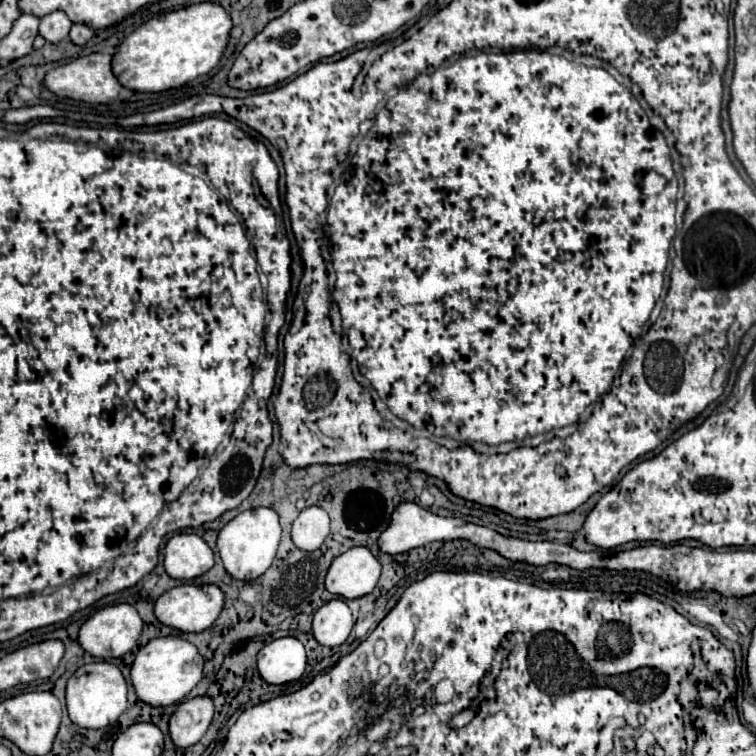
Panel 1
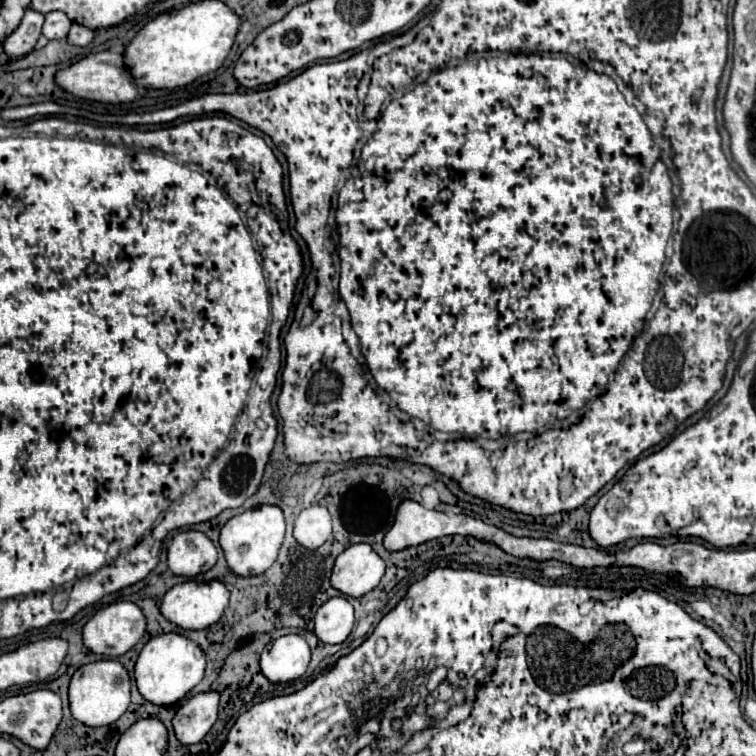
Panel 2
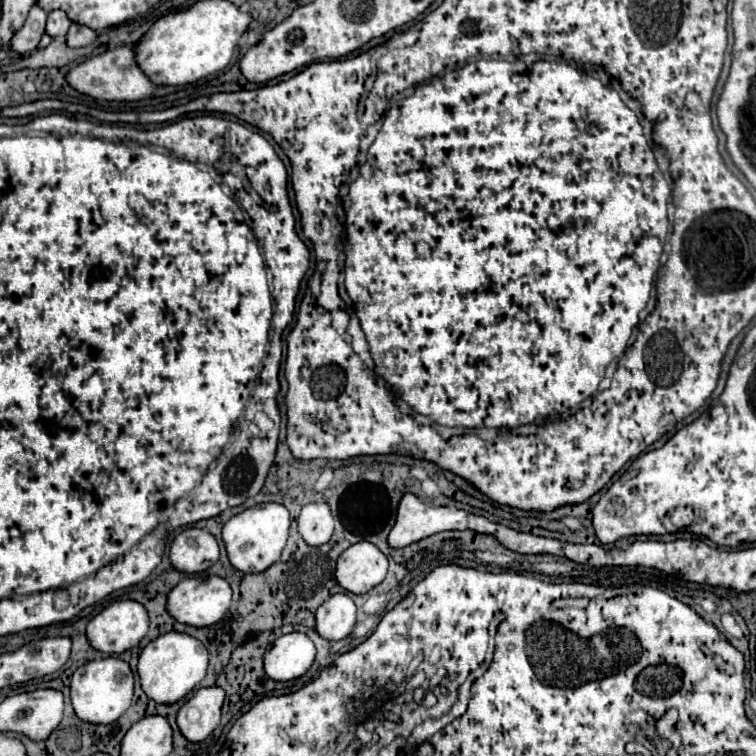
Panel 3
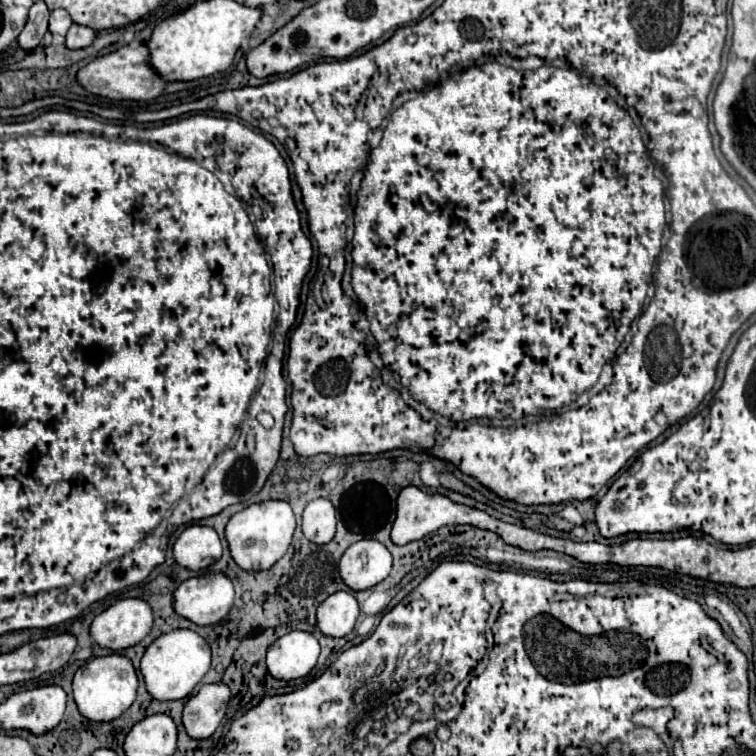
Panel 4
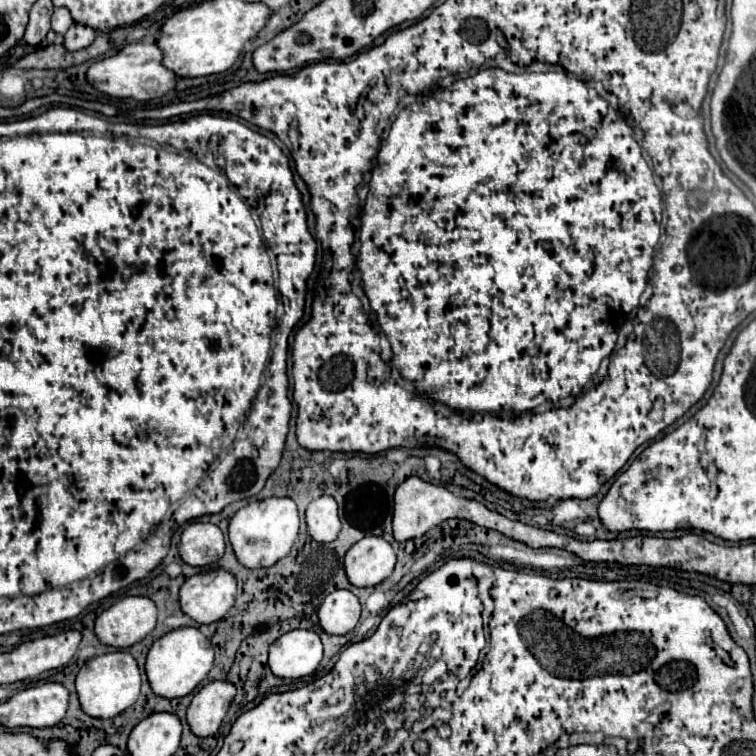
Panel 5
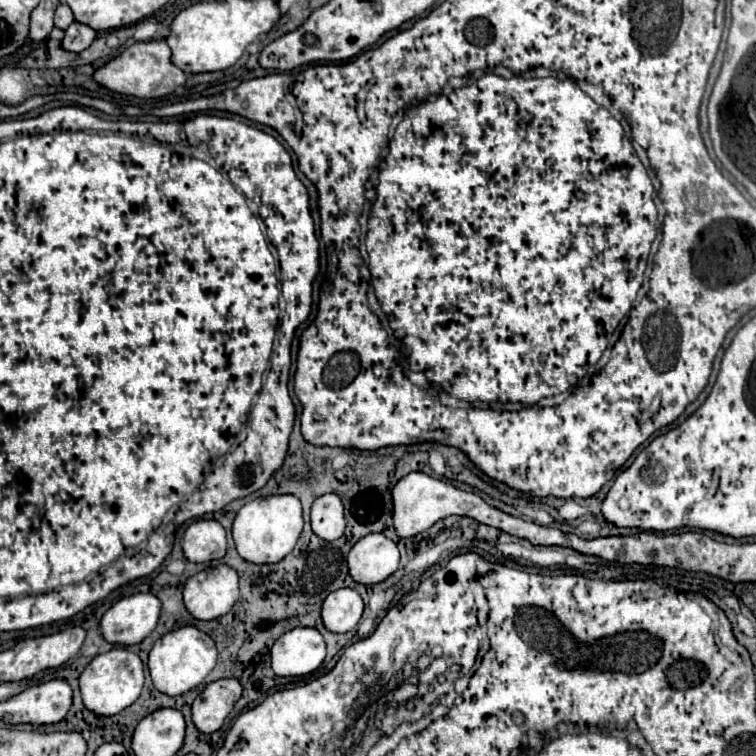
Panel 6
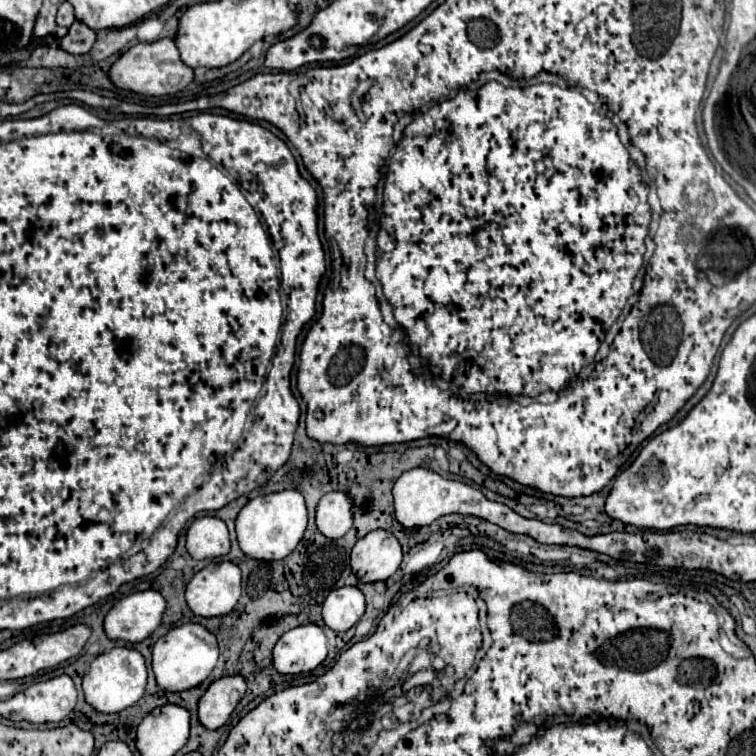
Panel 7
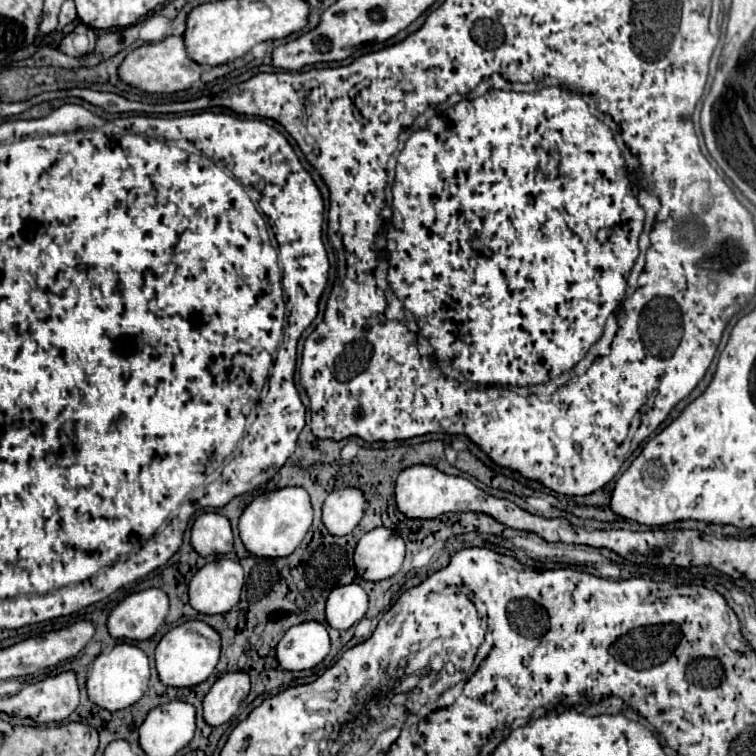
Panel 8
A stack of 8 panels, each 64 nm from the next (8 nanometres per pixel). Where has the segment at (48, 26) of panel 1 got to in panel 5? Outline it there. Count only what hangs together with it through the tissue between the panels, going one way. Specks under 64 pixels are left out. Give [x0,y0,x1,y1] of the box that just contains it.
[52,8,72,34]

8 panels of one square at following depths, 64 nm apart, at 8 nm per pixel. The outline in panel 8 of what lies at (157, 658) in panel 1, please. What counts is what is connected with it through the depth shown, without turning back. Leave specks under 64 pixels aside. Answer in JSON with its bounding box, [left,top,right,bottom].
[156,620,220,688]

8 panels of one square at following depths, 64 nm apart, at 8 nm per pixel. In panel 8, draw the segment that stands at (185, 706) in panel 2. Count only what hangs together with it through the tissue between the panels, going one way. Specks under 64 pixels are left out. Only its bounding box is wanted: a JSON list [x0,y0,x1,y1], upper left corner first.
[204,672,250,726]

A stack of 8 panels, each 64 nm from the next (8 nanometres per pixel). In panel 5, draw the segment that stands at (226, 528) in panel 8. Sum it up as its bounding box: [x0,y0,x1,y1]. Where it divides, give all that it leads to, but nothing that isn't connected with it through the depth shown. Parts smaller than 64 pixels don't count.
[180,522,224,566]

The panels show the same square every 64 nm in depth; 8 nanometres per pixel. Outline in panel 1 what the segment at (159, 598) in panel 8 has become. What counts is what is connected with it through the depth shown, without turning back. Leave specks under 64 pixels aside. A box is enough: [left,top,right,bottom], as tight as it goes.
[78,604,144,660]

